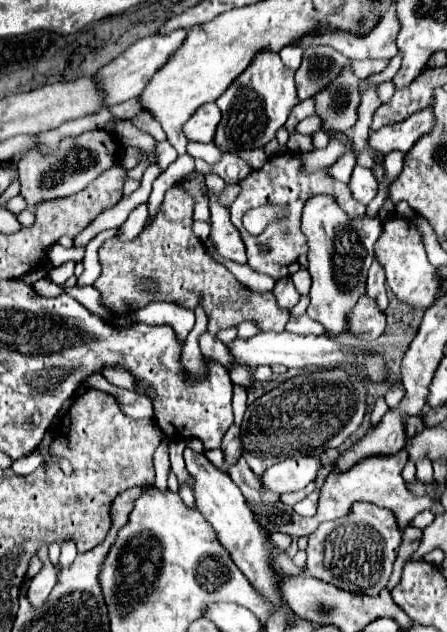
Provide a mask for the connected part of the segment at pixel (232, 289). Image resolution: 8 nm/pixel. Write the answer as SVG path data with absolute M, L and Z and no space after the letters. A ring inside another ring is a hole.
M174 186L164 196L162 214L156 214L156 218L134 240L124 242L112 238L104 242L100 248L102 274L94 282L94 288L100 292L102 306L112 314L130 314L154 300L178 302L188 308L196 308L201 304L210 318L208 332L214 336L216 332L236 328L246 320L254 322L262 332L282 332L288 322L288 310L280 310L276 306L272 292L258 294L236 282L228 268L218 264L206 252L204 242L200 242L192 232L192 208L192 198L182 192L182 188ZM140 278L156 280L158 290L154 294L140 292L136 288Z

